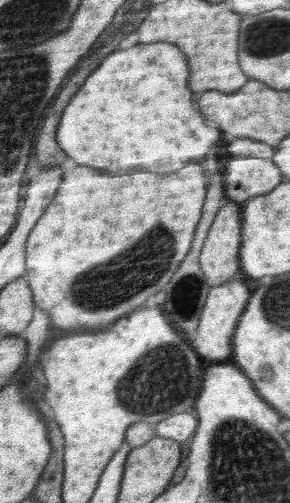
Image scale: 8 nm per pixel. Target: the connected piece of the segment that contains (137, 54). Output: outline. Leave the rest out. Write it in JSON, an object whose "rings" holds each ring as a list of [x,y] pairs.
{"rings":[[[162,41],[118,49],[106,56],[61,114],[55,134],[60,150],[78,166],[100,168],[112,174],[118,172],[116,176],[134,170],[171,174],[190,162],[202,163],[222,132],[214,130],[214,124],[206,124],[205,116],[192,108],[192,92],[186,90],[189,70],[184,56],[175,44]]]}

